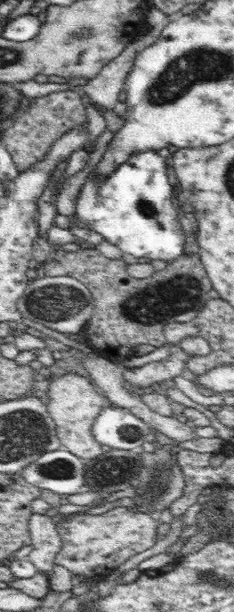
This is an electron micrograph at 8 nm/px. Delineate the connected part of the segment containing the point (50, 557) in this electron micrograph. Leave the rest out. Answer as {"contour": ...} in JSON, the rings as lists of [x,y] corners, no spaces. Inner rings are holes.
{"contour":[[[31,514],[29,529],[33,551],[27,556],[27,560],[35,565],[37,572],[45,572],[51,578],[54,576],[55,556],[62,548],[61,536],[46,514]]]}

